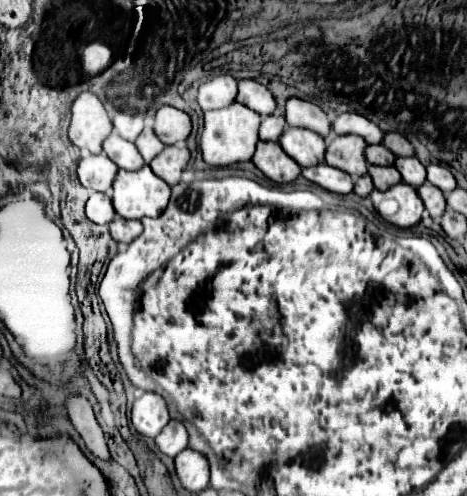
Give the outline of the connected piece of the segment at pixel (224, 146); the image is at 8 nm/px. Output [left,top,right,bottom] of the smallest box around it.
[199,102,261,166]

